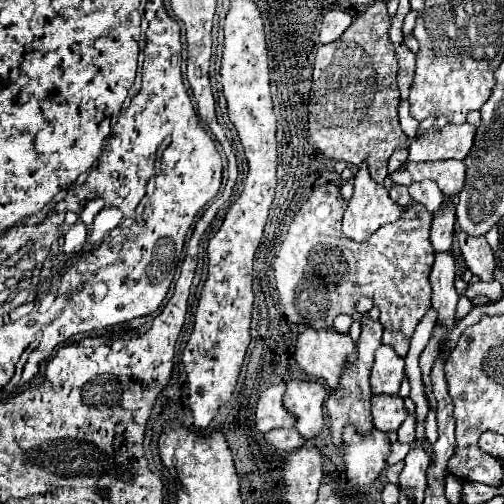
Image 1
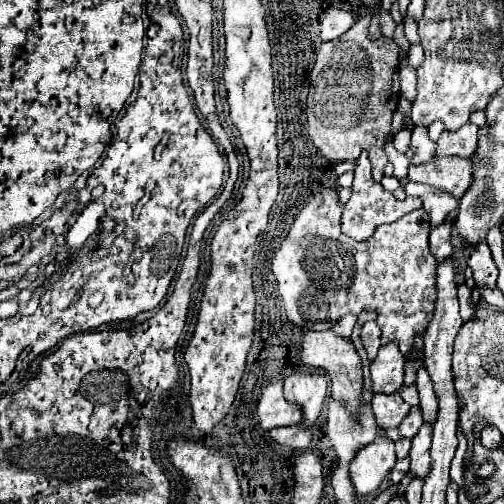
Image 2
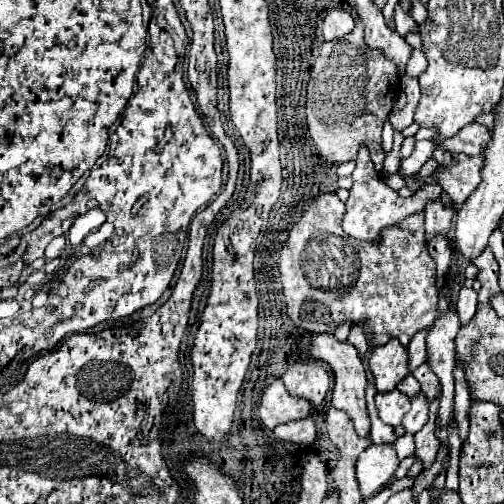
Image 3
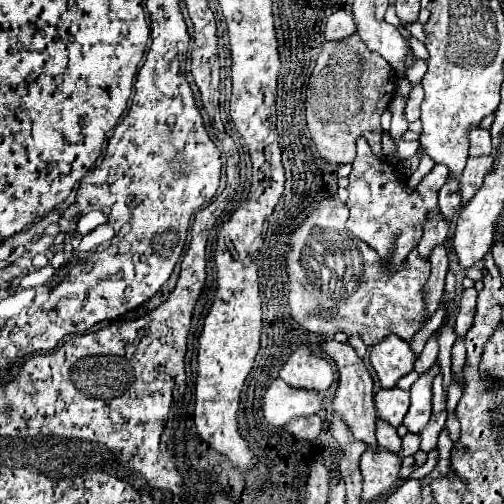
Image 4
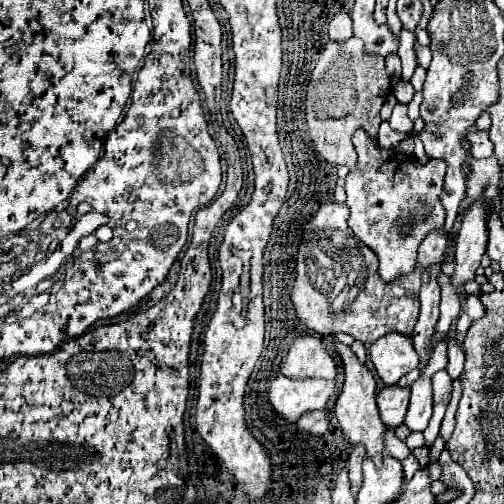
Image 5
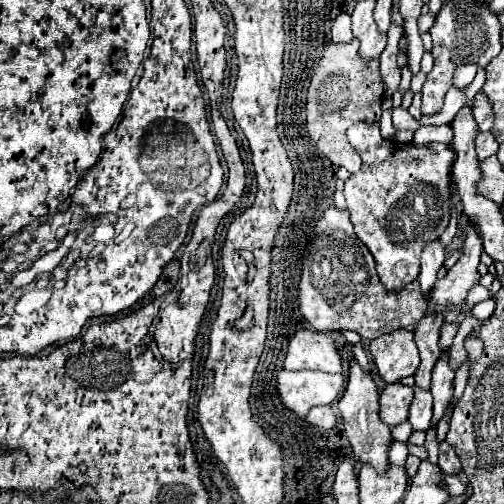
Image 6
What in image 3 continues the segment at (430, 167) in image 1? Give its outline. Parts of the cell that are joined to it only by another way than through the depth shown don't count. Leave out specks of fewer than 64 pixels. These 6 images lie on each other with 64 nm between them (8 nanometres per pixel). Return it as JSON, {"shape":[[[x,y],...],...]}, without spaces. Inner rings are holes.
{"shape":[[[460,154],[454,166],[438,166],[434,174],[442,190],[446,190],[452,196],[452,200],[460,206],[478,188],[482,166],[484,166],[482,156]]]}

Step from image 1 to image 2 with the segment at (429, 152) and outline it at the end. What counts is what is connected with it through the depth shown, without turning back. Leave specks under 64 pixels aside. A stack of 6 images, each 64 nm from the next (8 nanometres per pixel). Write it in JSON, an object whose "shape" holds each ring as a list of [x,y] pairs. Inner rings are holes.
{"shape":[[[464,124],[458,132],[442,132],[438,138],[436,156],[464,156],[472,158],[476,154],[480,128],[476,124]]]}

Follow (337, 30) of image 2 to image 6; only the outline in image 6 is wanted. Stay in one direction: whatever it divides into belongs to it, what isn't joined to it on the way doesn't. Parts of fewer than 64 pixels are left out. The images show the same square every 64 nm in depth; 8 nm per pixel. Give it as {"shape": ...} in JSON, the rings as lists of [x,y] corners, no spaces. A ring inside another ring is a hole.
{"shape":[[[340,14],[336,20],[334,20],[334,26],[332,26],[332,42],[334,44],[348,44],[352,40],[352,28],[350,28],[350,14]]]}

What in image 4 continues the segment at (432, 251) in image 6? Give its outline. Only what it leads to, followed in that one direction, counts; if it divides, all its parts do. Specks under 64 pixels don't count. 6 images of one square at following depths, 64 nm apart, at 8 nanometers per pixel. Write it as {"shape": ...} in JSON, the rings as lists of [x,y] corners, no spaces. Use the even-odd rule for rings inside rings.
{"shape":[[[432,212],[428,222],[424,224],[424,236],[418,244],[418,254],[420,258],[430,258],[432,248],[444,244],[448,238],[448,222],[444,220],[444,216],[440,212]]]}

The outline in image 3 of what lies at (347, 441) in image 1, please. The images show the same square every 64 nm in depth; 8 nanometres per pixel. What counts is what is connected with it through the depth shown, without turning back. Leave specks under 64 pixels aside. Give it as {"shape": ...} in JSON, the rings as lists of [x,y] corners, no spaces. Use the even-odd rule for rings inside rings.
{"shape":[[[390,444],[368,446],[356,462],[356,478],[360,484],[362,498],[370,498],[384,490],[394,478],[400,460]]]}

